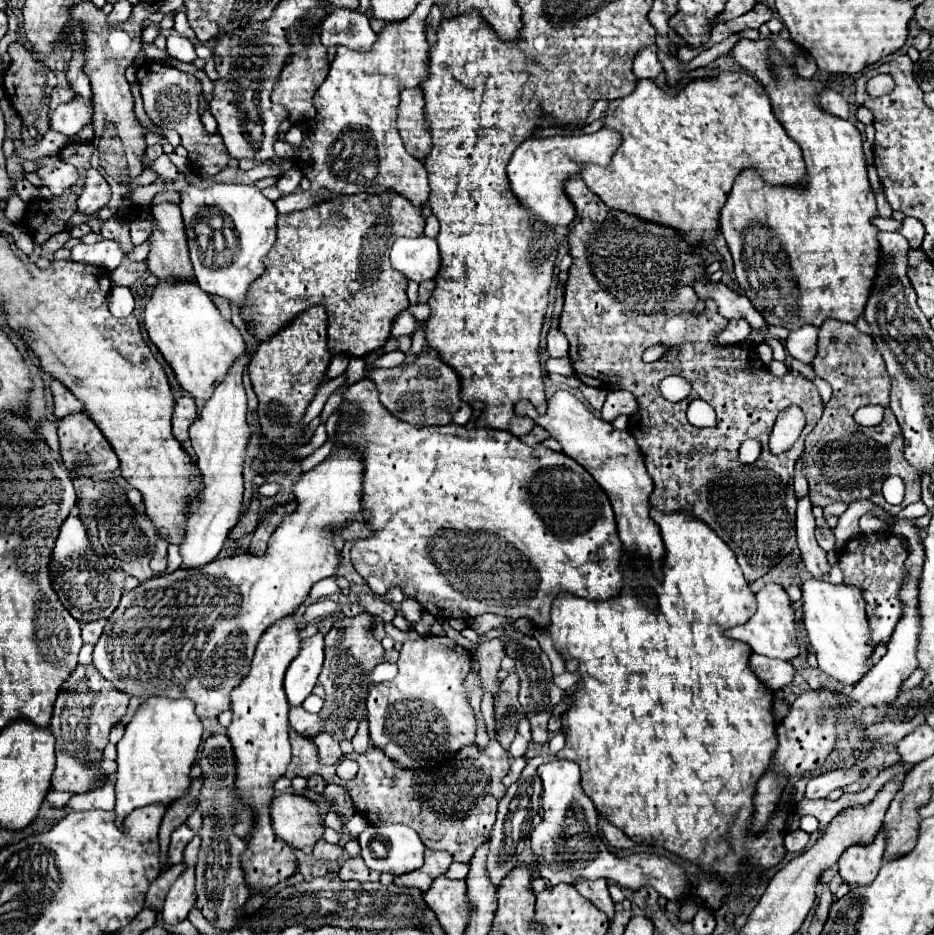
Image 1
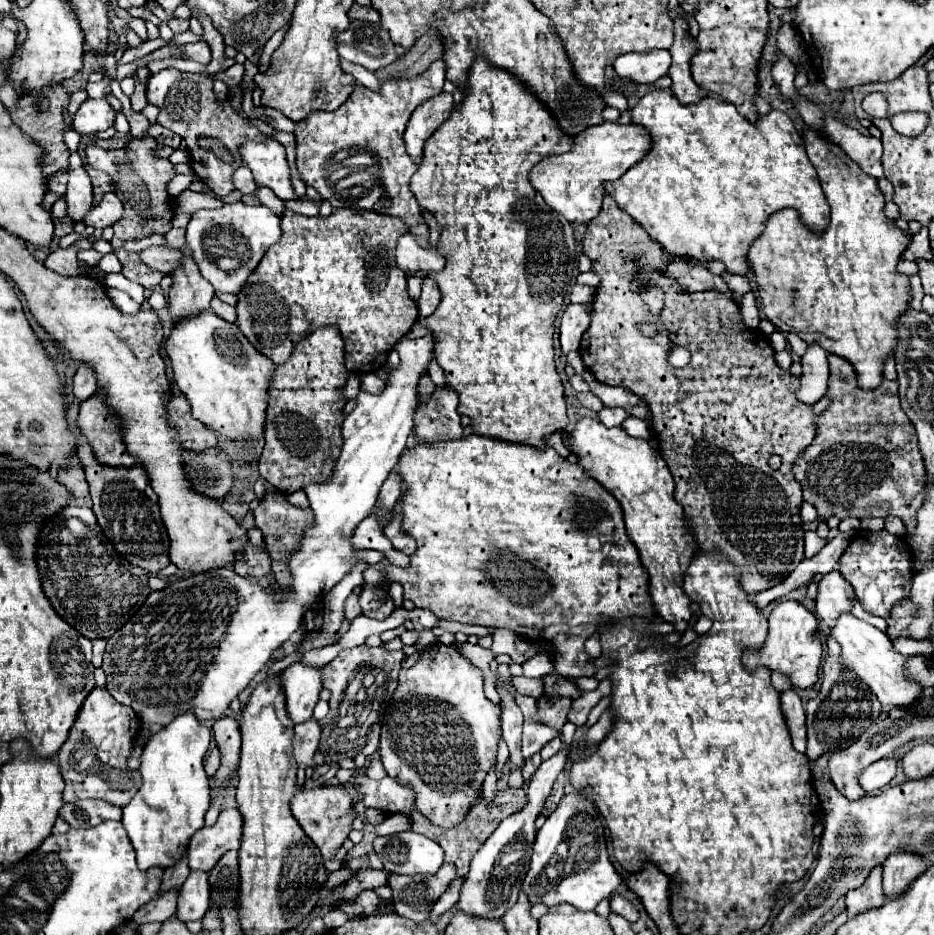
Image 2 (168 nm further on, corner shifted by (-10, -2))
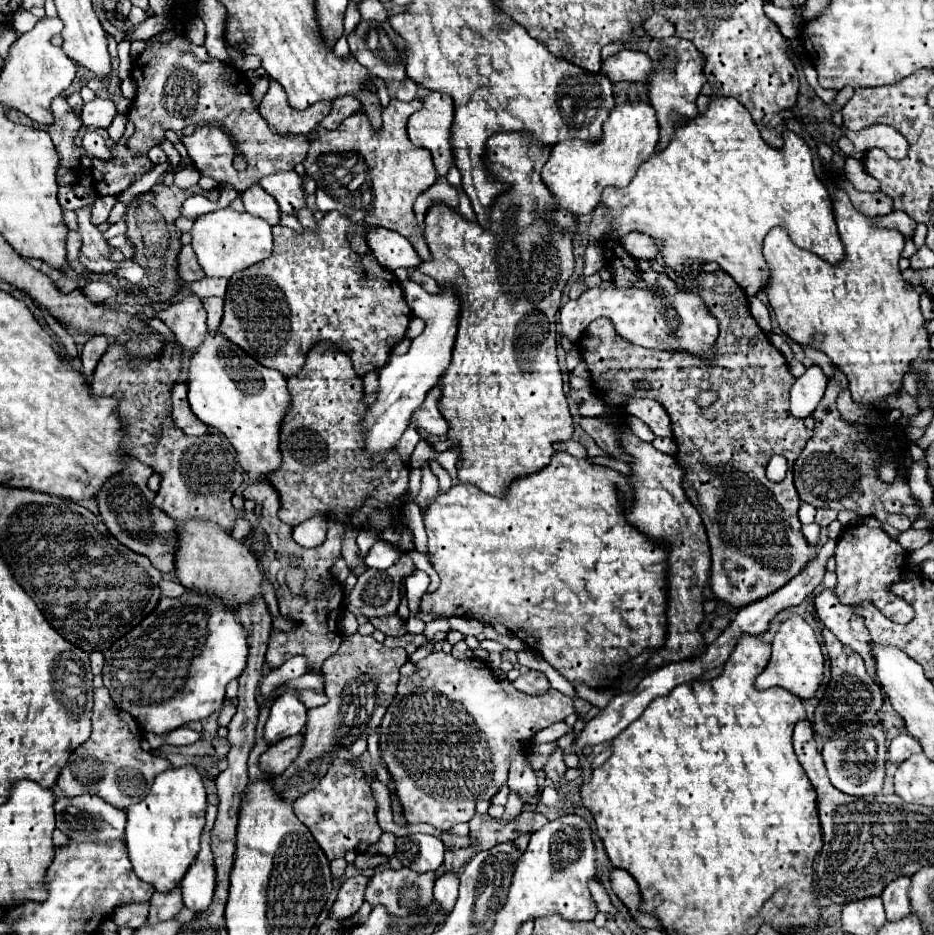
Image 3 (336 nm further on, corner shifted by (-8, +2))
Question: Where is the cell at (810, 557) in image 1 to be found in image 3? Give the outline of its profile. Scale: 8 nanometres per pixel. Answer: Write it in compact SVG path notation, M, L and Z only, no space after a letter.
M823 589L815 597L815 609L819 619L823 621L825 627L845 645L849 645L853 651L857 651L867 667L867 673L875 679L875 667L873 659L869 653L871 637L869 631L865 629L863 617L857 615L853 605L843 605L833 589Z

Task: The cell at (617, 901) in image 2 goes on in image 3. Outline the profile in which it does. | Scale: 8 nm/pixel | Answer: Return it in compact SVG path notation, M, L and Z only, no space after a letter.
M591 881L591 883L589 883L589 891L591 891L591 895L593 895L593 899L595 899L597 907L599 907L599 911L611 913L611 915L617 915L617 913L619 913L617 907L611 903L605 887L603 887L599 881Z

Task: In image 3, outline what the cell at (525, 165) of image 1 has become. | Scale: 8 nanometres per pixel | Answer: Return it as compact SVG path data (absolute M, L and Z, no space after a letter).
M623 103L617 105L603 123L603 137L599 141L569 139L557 143L541 169L541 179L561 209L573 215L593 213L601 201L603 187L625 187L633 179L639 165L655 151L657 143L659 123L655 109L647 103Z

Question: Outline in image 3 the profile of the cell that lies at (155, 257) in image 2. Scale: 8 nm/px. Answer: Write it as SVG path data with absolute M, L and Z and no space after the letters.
M191 245L181 247L179 257L177 257L177 269L179 269L179 277L183 281L199 281L205 277L199 263L195 263L195 253L193 253Z

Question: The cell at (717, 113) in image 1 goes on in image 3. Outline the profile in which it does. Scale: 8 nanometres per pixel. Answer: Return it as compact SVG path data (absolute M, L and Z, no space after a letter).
M715 97L703 115L675 123L667 147L641 163L627 187L605 187L601 203L615 211L615 235L623 237L625 233L637 231L653 237L659 241L665 265L677 275L691 275L691 263L695 263L695 259L703 263L715 261L749 297L767 285L769 271L761 255L761 245L767 231L775 225L785 227L797 247L809 249L829 263L843 259L843 243L835 227L831 199L813 171L809 145L793 131L785 131L783 149L767 145L749 111L733 97Z

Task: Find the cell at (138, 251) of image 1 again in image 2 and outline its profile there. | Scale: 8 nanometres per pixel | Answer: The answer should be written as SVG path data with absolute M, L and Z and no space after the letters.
M171 229L167 235L165 235L165 239L167 239L167 245L169 247L179 247L179 249L183 249L185 247L185 229Z

